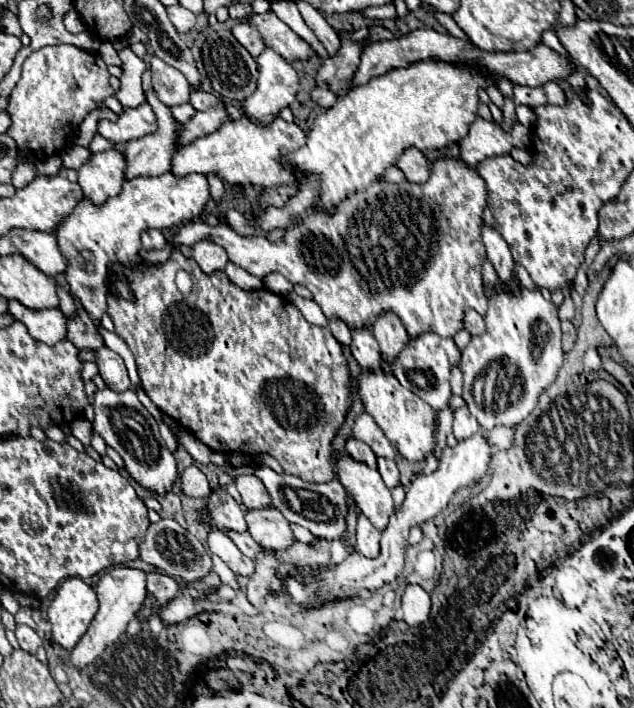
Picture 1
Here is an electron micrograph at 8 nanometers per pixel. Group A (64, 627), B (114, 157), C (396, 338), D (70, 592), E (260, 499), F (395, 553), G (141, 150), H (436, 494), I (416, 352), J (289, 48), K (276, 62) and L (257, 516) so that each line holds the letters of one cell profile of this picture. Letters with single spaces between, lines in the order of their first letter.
A D
B
C
E
F H
G
I
J
K
L

